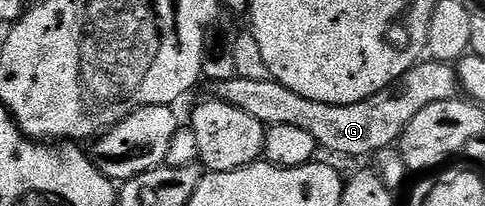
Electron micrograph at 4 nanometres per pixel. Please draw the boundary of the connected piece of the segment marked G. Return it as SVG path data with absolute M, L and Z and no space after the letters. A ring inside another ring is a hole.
M430 58L414 64L401 78L394 80L385 90L373 94L373 98L365 98L361 102L353 102L349 106L333 106L325 102L313 102L309 98L301 98L301 94L293 94L285 86L281 86L270 78L254 80L251 76L235 75L232 80L215 84L214 99L224 100L245 114L253 114L257 122L265 126L297 126L313 134L316 145L327 152L336 152L339 156L374 157L375 153L398 145L405 126L425 110L425 106L433 106L433 102L445 102L456 99L460 95L459 78L456 69L449 64L440 64Z

